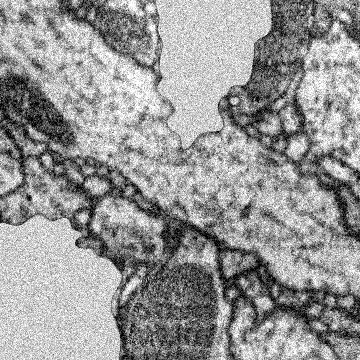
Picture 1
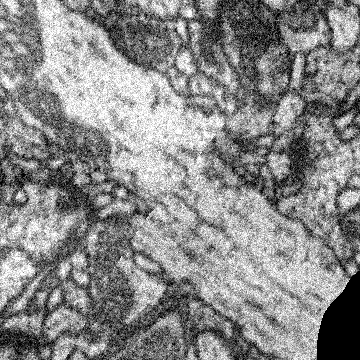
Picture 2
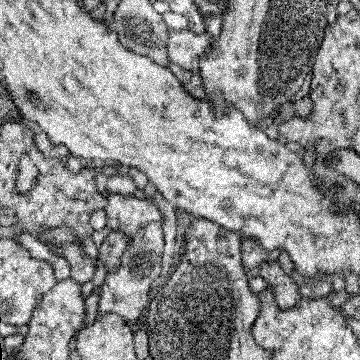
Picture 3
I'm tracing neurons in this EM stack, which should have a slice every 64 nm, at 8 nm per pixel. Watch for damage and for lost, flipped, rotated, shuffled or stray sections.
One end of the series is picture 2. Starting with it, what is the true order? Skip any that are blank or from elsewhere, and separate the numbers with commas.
2, 1, 3

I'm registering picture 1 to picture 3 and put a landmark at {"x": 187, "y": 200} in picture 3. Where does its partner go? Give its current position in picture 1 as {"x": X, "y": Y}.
{"x": 168, "y": 200}

